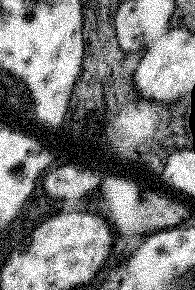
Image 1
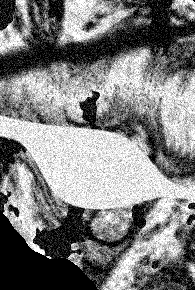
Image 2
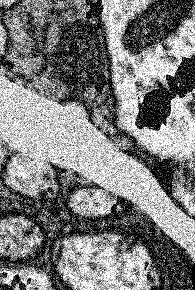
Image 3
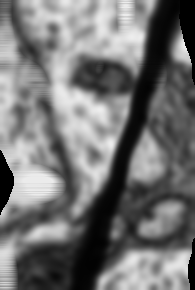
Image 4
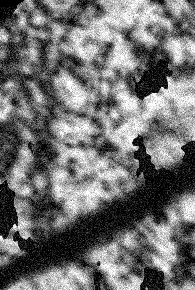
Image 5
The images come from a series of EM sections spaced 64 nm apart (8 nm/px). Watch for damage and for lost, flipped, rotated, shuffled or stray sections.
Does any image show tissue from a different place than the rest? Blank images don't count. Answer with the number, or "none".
5

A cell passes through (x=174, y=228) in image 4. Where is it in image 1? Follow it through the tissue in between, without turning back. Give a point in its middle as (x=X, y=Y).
(x=164, y=208)

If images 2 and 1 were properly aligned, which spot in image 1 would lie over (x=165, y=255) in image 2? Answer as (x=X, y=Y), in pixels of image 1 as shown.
(x=194, y=265)

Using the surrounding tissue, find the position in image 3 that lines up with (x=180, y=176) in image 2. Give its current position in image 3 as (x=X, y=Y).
(x=57, y=278)

